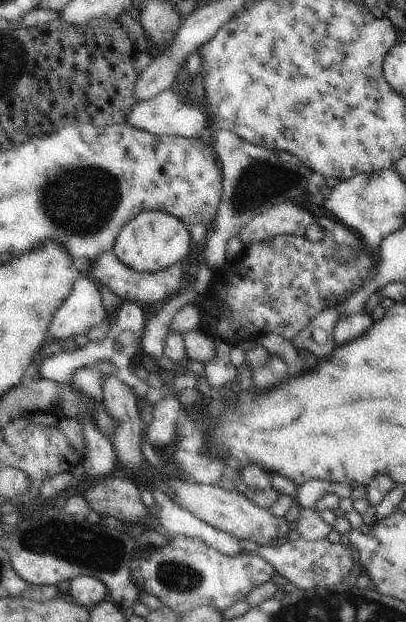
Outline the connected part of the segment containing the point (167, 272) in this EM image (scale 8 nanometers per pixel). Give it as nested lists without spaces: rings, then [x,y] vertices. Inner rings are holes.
[[[112,250],[102,253],[95,260],[95,267],[93,267],[93,281],[97,287],[105,285],[109,287],[115,295],[123,301],[133,301],[141,303],[163,303],[168,297],[180,292],[183,283],[187,283],[187,277],[181,270],[181,262],[173,264],[171,267],[165,268],[158,272],[138,272],[127,267],[124,263],[119,261],[119,258],[112,252]]]

